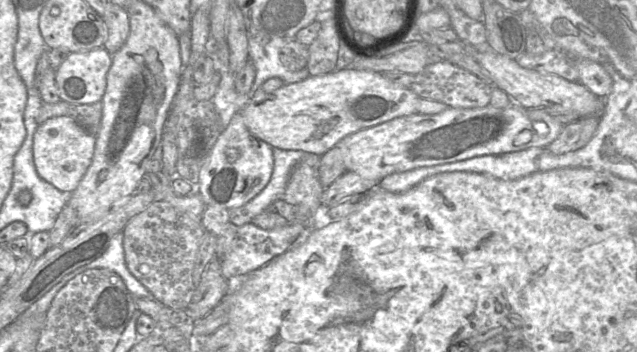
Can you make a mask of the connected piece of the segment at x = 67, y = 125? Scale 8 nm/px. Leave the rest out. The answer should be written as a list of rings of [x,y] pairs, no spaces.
[[[59,116],[40,124],[33,135],[33,160],[38,175],[66,194],[79,185],[94,155],[96,134],[87,131],[75,119]]]

